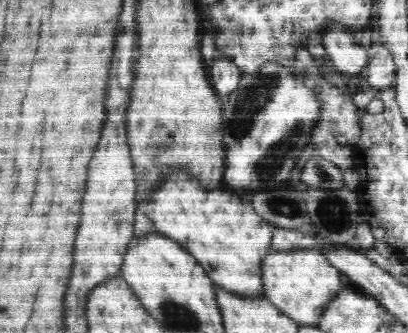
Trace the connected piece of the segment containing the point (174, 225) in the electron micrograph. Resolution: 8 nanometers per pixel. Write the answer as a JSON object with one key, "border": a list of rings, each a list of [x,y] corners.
{"border":[[[191,174],[171,175],[171,179],[166,179],[166,183],[155,189],[145,202],[136,204],[135,211],[135,238],[146,237],[147,234],[163,234],[187,249],[201,267],[205,268],[206,274],[217,287],[245,298],[264,296],[262,261],[267,254],[273,252],[272,235],[275,226],[261,218],[247,200],[239,201],[239,197],[223,187],[215,188],[215,191],[203,191],[203,186],[199,187],[199,183],[191,179]]]}

